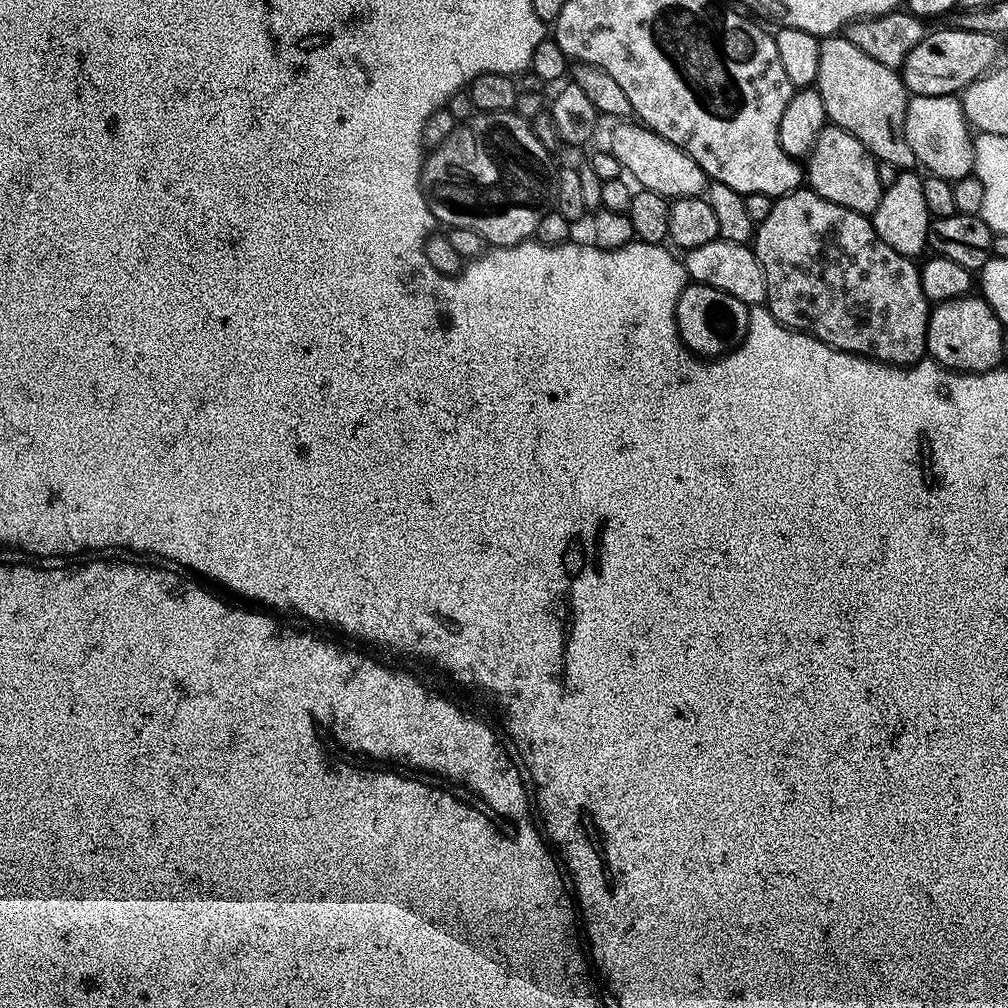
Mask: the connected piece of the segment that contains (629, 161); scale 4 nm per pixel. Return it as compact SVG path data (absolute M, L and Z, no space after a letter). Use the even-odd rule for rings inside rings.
M632 122L617 123L620 125L612 132L610 151L614 154L614 158L618 158L621 169L637 185L640 183L639 187L641 189L657 192L669 198L705 195L710 181L702 170L702 166L698 162L694 162L692 156L689 156L687 152L683 152L678 146L671 144L659 133L653 132L651 128L643 123L628 123Z

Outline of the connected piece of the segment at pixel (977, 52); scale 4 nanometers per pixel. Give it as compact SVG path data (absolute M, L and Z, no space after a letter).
M955 26L929 31L904 58L902 75L904 84L912 96L956 96L969 88L977 78L991 72L997 63L1001 41L990 34L978 34L974 30L962 30Z

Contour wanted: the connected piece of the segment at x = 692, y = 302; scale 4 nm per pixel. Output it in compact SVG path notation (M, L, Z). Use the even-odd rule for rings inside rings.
M695 282L685 283L676 307L676 325L680 331L680 340L698 357L724 356L733 352L748 337L749 311L749 305L734 298L734 294L726 294L726 290Z

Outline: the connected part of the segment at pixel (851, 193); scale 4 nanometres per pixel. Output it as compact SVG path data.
M826 126L818 138L812 155L807 157L806 180L812 191L818 193L822 198L826 198L830 202L838 202L838 206L846 206L855 212L871 214L880 205L882 189L879 184L878 168L876 157L869 152L868 147L861 140L854 138L854 134L835 126Z

